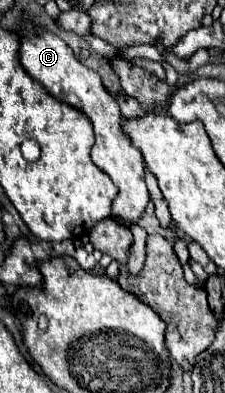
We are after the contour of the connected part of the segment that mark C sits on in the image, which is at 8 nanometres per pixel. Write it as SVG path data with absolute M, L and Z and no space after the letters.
M24 21L24 29L26 29L26 35L20 45L20 59L22 59L24 69L38 83L42 83L48 89L48 93L52 93L56 99L72 107L78 107L80 111L88 115L96 133L96 143L92 145L90 157L94 165L100 167L106 175L110 175L110 179L118 187L118 195L112 201L112 213L130 223L138 221L138 217L142 215L142 211L146 209L150 201L148 189L144 183L144 159L142 159L142 153L130 143L130 139L122 131L124 117L120 113L116 99L104 89L98 73L82 65L74 57L72 49L58 35L50 31L42 31L40 35L36 35L34 33L36 25L32 21Z

